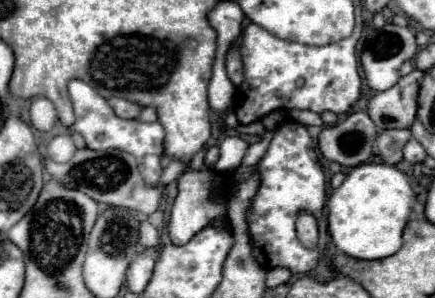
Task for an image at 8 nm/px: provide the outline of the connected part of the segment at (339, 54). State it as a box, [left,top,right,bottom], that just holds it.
[234,17,362,125]

